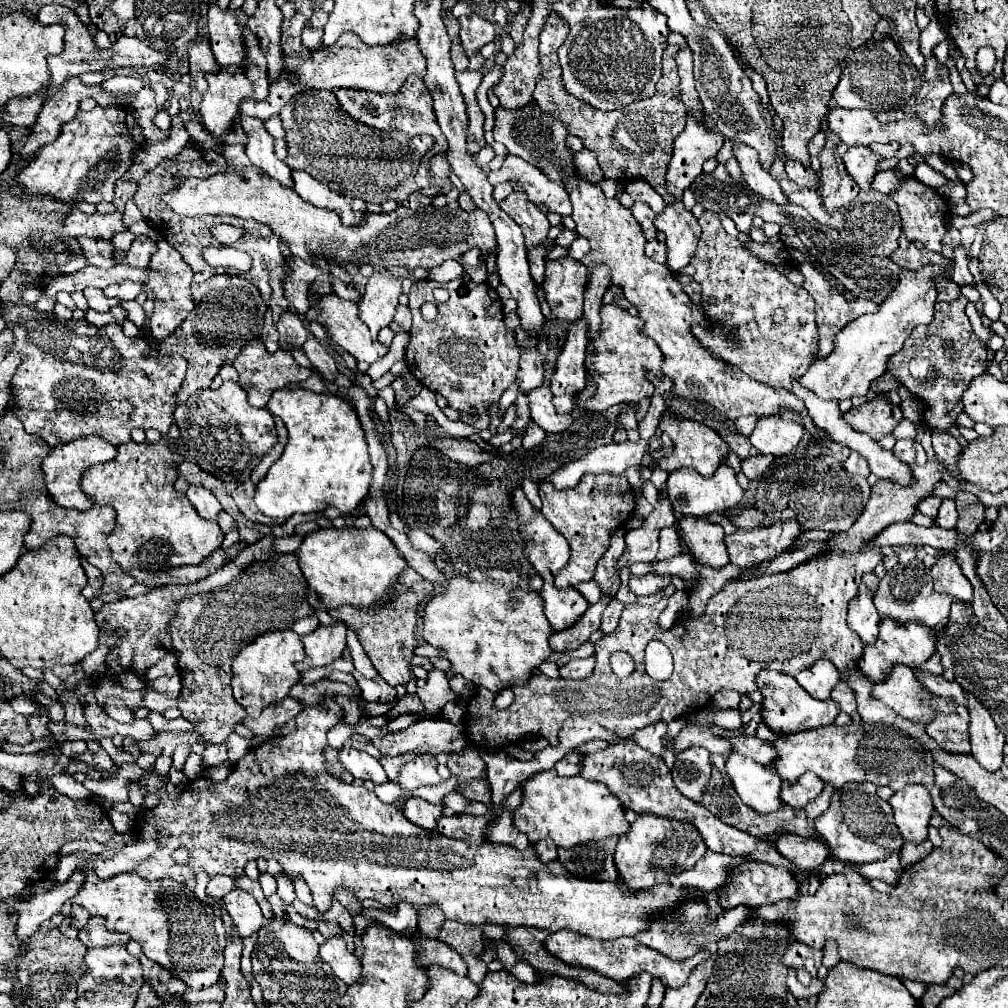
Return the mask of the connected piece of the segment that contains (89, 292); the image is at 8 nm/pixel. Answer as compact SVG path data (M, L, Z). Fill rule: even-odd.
M85 288L83 294L89 302L89 308L95 312L109 312L113 306L113 302L109 298L105 298L103 290L99 290L99 288Z

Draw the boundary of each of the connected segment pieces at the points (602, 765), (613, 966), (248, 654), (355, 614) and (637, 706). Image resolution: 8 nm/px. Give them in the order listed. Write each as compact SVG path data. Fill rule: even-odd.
M615 744L615 746L609 746L607 750L597 750L593 754L581 756L581 774L589 780L607 784L609 790L623 802L623 806L637 814L649 812L649 814L663 816L669 820L683 820L683 822L693 824L699 830L699 834L703 836L703 842L707 844L707 848L713 852L723 852L723 854L731 854L731 856L749 856L751 860L757 860L757 862L767 862L773 866L789 868L793 874L799 872L797 868L793 868L793 864L789 864L789 860L785 860L777 852L777 848L765 844L761 838L753 838L745 832L739 832L733 826L723 824L719 818L715 818L711 812L707 812L701 804L691 802L689 798L681 796L681 792L677 790L677 786L671 780L671 770L659 756L643 750L643 758L641 758L641 756L635 756L633 750L629 750L629 748L633 748L633 746L623 746L623 744L617 746Z
M559 930L547 936L545 940L545 950L559 958L561 962L569 964L569 966L577 966L577 968L587 968L587 970L595 970L601 972L607 978L613 978L617 982L621 980L629 980L629 976L637 976L637 972L651 972L655 978L661 978L665 986L671 988L679 988L687 982L691 970L701 964L703 960L707 960L711 954L709 952L697 952L693 958L687 960L671 960L667 956L663 956L661 952L647 948L643 944L639 944L633 938L615 938L615 940L595 940L595 938L587 938L569 930Z
M277 630L277 632L265 632L257 636L233 660L231 686L233 686L235 700L245 706L251 718L257 718L267 704L283 700L289 688L297 684L301 674L295 670L295 662L303 658L305 658L303 642L299 634L295 634L293 630Z
M407 568L401 576L401 582L405 586L411 586L411 596L401 594L401 596L391 596L391 600L379 610L379 612L365 612L353 606L341 606L339 610L331 610L329 614L333 618L343 620L345 624L349 624L353 630L359 632L359 642L363 644L367 656L371 658L375 670L379 672L379 676L389 684L389 686L405 686L411 680L411 662L415 656L415 648L419 646L417 640L417 628L419 628L419 612L417 608L421 606L421 600L429 594L429 590L433 590L433 584L429 584L427 580L423 580L417 572L413 572L413 568Z
M939 458L927 460L925 466L913 466L911 472L913 484L909 486L877 480L877 484L871 486L871 498L857 522L849 532L831 534L823 542L825 552L819 556L805 560L805 564L789 572L757 576L753 580L729 580L721 592L709 598L701 616L677 620L671 630L661 630L657 622L659 614L667 608L667 596L653 606L627 604L615 632L595 642L595 670L589 678L581 680L581 690L575 690L573 680L533 674L525 686L511 686L515 702L499 710L493 704L497 692L477 686L467 700L465 712L465 718L469 718L469 740L479 748L507 748L525 734L539 734L555 746L559 744L563 722L573 714L583 718L593 716L597 724L627 738L659 718L669 722L703 708L721 690L735 690L749 696L759 690L757 674L761 670L797 676L825 656L837 666L845 682L849 664L853 662L857 666L865 648L861 638L845 622L847 604L857 596L861 576L873 572L883 560L881 550L871 548L873 540L895 522L911 522L919 512L917 506L921 500L933 494L935 486L943 482L943 474L951 474ZM655 638L669 646L675 660L675 670L665 682L657 682L645 672L645 646ZM617 650L629 652L635 660L635 672L627 678L617 678L611 672L609 656Z

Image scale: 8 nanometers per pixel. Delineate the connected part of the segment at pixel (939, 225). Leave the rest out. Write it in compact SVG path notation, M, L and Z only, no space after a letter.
M905 176L901 186L895 188L893 192L889 192L889 196L899 204L899 212L901 212L901 222L903 222L903 232L907 236L907 240L921 244L925 250L931 252L941 252L941 242L943 242L943 234L949 228L947 216L949 216L949 204L945 200L945 196L941 196L937 190L925 186L913 178L913 176Z

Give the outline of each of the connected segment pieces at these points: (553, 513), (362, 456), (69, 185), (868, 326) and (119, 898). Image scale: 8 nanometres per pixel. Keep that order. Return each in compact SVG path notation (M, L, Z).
M585 476L577 488L569 492L557 492L549 482L541 482L541 500L545 518L565 536L571 546L569 564L557 574L557 588L577 586L579 582L591 580L595 574L595 564L609 546L609 534L613 528L621 526L635 510L633 490L627 484L627 478L621 476Z
M281 388L273 392L267 410L285 422L289 438L281 458L257 484L255 504L259 510L273 518L321 512L329 506L341 510L341 514L353 514L357 504L367 496L373 474L365 432L353 406L335 394Z
M97 106L91 112L77 112L73 120L61 126L61 134L55 142L43 146L39 154L15 176L21 192L51 196L55 200L73 202L113 202L115 182L127 172L133 162L133 154L145 136L133 120L129 108L103 108Z
M925 266L915 272L903 272L899 276L899 286L881 304L877 314L859 316L835 336L835 350L829 356L819 358L819 362L815 362L807 374L803 374L803 386L823 400L839 402L853 396L865 396L871 382L885 374L887 360L901 350L911 330L933 320L937 278L943 278L943 270L939 266Z
M85 868L85 882L77 892L73 906L83 906L91 916L101 916L109 932L125 932L143 946L149 960L169 968L173 976L191 988L209 988L217 984L223 968L223 950L227 944L221 922L221 906L205 900L183 898L165 880L145 880L135 872L117 874L101 880L93 868Z

